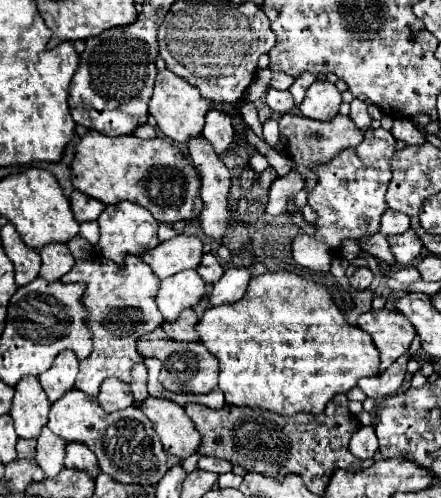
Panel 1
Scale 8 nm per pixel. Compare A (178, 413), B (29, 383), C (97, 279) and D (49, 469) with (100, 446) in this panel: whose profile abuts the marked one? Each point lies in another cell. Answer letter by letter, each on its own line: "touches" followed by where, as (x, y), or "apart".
A: touches (152, 426)
B: touches (48, 413)
C: touches (85, 391)
D: touches (55, 434)

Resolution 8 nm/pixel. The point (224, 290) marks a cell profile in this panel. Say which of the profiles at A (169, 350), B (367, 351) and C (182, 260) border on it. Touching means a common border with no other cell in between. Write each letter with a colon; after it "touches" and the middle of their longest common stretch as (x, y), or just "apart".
A: apart
B: touches (238, 299)
C: apart

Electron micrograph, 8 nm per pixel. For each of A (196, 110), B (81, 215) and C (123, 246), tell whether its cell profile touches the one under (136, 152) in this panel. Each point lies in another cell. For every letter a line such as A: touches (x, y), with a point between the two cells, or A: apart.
A: touches (173, 141)
B: touches (90, 196)
C: touches (139, 205)

